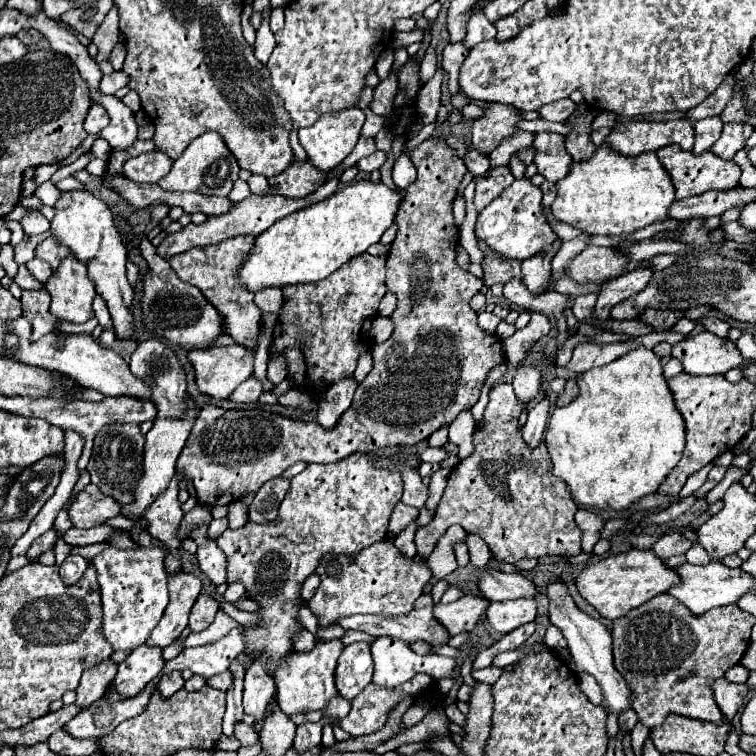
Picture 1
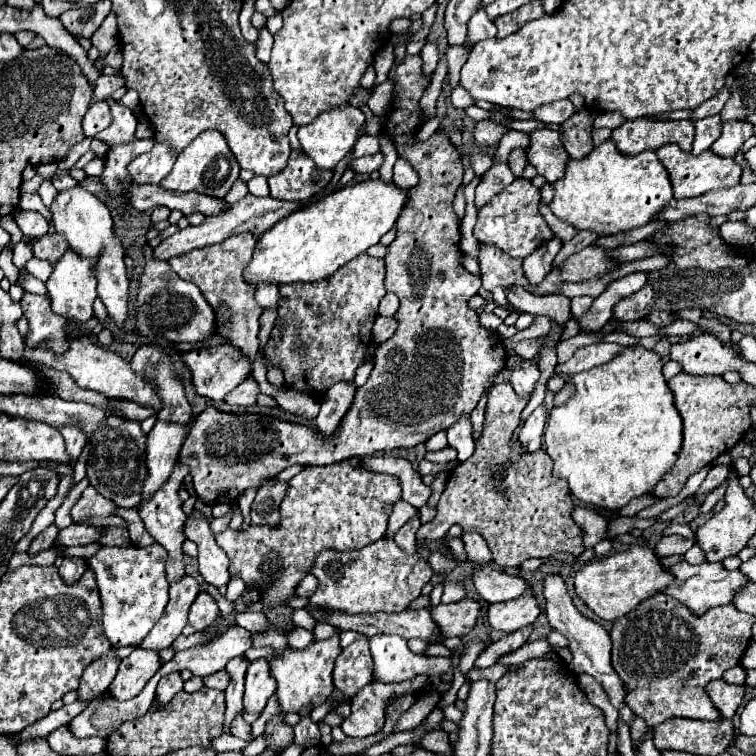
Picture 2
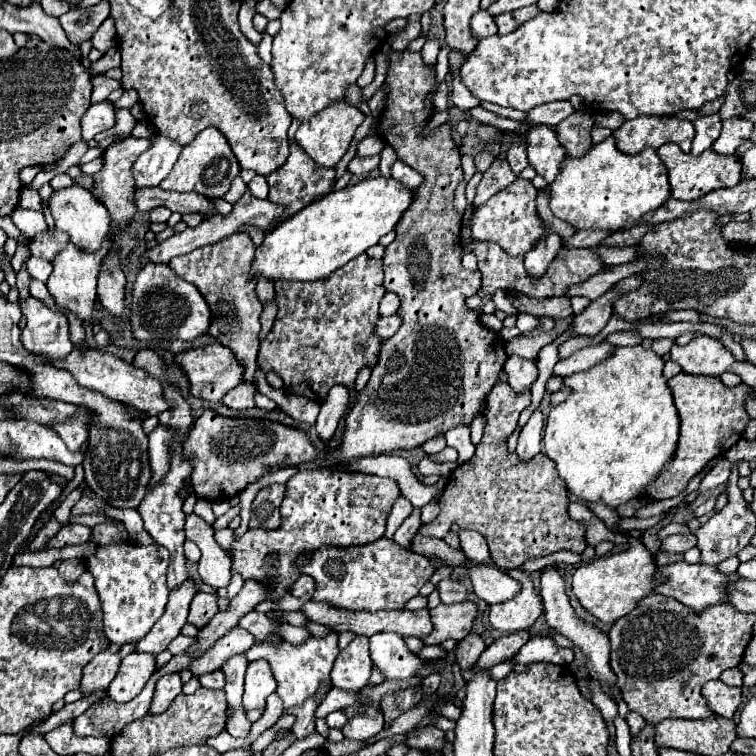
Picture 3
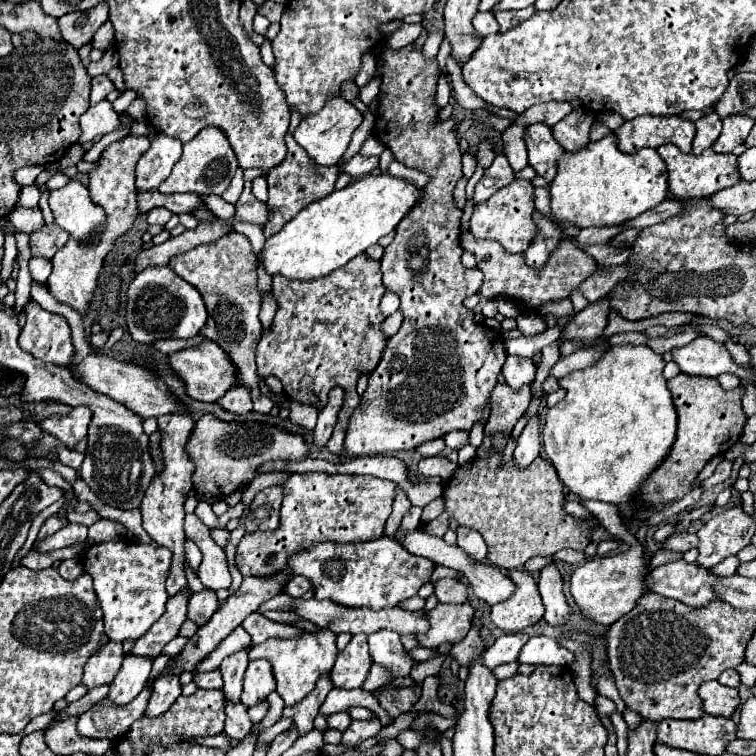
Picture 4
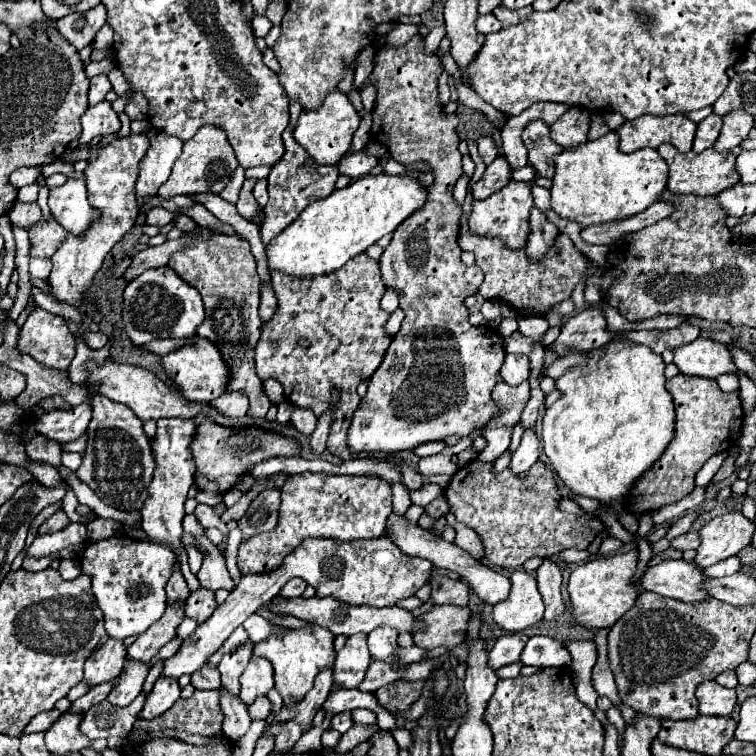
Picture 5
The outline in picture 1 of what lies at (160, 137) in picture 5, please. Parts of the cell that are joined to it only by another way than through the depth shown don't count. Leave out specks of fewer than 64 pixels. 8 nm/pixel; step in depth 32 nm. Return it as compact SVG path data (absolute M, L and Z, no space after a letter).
M156 148L152 152L140 154L138 158L130 158L124 164L124 172L136 182L158 182L170 172L172 164L172 158Z

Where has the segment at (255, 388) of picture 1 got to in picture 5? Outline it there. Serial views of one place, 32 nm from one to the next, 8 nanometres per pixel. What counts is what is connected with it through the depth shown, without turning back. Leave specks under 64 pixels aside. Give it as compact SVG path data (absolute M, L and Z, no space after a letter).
M224 392L224 396L212 400L210 406L228 418L240 418L248 410L248 398L242 392Z

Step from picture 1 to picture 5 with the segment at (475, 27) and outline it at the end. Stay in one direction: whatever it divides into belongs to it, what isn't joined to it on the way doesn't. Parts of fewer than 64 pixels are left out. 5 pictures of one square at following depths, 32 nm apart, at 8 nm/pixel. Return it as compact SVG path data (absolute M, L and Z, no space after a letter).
M486 14L486 16L478 16L478 20L476 20L476 28L478 28L482 34L490 34L490 32L500 30L502 24L496 20L494 14Z

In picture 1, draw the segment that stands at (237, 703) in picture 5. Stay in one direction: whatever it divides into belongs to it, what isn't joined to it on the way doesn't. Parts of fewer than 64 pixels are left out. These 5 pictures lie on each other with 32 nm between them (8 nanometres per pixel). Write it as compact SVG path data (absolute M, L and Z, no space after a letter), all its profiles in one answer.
M244 722L236 724L234 736L236 736L244 746L250 746L250 744L256 744L256 742L258 742L258 734L254 732L254 728L248 726L248 724L244 724Z

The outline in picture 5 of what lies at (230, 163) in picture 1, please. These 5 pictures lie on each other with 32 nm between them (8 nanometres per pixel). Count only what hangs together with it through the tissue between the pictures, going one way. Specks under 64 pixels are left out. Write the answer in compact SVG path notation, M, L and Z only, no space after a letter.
M202 126L188 142L184 142L184 150L182 156L178 156L170 178L166 180L166 184L160 186L158 196L160 198L172 198L178 194L200 194L200 192L212 192L212 194L220 194L230 176L234 174L238 166L238 160L234 156L234 150L226 138L226 132L218 126Z

